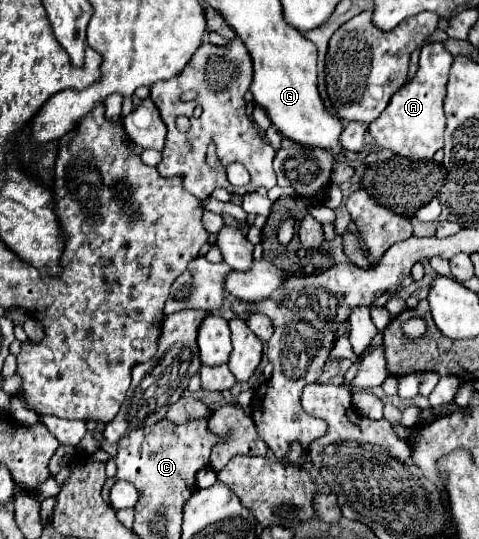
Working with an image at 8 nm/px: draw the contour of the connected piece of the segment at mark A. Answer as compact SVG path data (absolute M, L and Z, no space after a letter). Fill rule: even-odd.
M431 43L421 49L417 75L391 97L387 109L369 125L369 133L379 147L387 147L401 157L417 161L433 159L433 155L443 147L443 99L451 63L453 55L441 43Z

